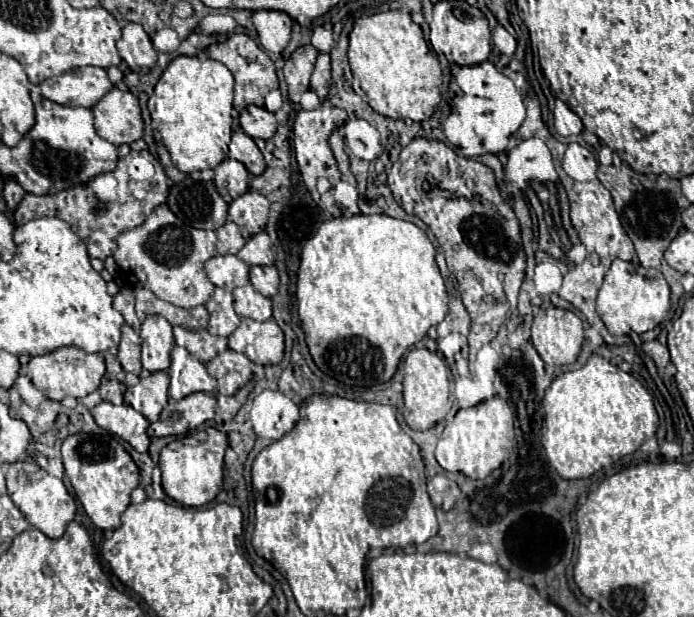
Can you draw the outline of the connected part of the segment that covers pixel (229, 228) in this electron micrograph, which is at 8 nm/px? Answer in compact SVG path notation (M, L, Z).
M230 219L220 229L216 229L216 235L218 235L216 249L220 255L226 255L226 253L236 255L244 247L244 237L242 237L238 225Z

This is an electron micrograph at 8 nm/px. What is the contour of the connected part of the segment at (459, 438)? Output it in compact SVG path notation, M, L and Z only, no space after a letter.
M492 397L470 409L460 409L456 417L446 425L438 441L436 447L438 465L450 473L464 473L470 479L486 479L494 469L498 469L508 459L512 447L516 445L515 416L510 405L500 397Z

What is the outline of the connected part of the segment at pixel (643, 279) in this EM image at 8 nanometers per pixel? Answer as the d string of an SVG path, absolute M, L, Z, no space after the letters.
M614 259L598 293L596 311L612 335L646 333L660 325L670 309L670 287L658 269L646 269L640 263Z

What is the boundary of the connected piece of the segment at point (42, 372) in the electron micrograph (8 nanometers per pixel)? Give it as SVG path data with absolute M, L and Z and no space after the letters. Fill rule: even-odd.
M60 347L52 353L32 357L28 363L28 377L32 379L34 387L40 389L48 399L62 401L68 395L80 399L96 391L104 375L104 369L104 359L100 355L90 355L78 347Z

